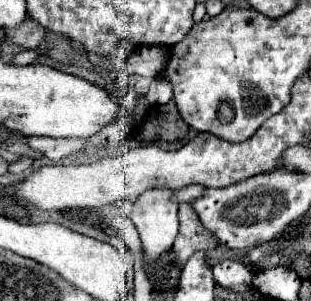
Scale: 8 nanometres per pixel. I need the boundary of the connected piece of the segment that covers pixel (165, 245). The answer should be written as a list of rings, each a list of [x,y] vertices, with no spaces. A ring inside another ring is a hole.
[[[149,189],[141,193],[129,213],[143,243],[147,263],[153,263],[173,247],[177,237],[177,201],[171,201],[173,189]]]

